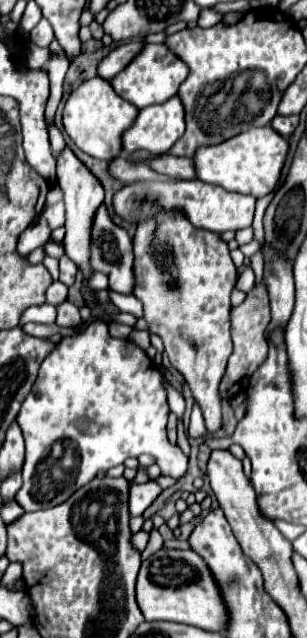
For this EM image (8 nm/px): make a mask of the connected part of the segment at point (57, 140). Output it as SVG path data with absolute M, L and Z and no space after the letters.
M53 125L53 127L49 127L49 137L51 137L51 147L53 147L53 155L55 155L55 159L59 157L59 153L65 149L65 141L63 141L63 135L61 135L61 131Z

